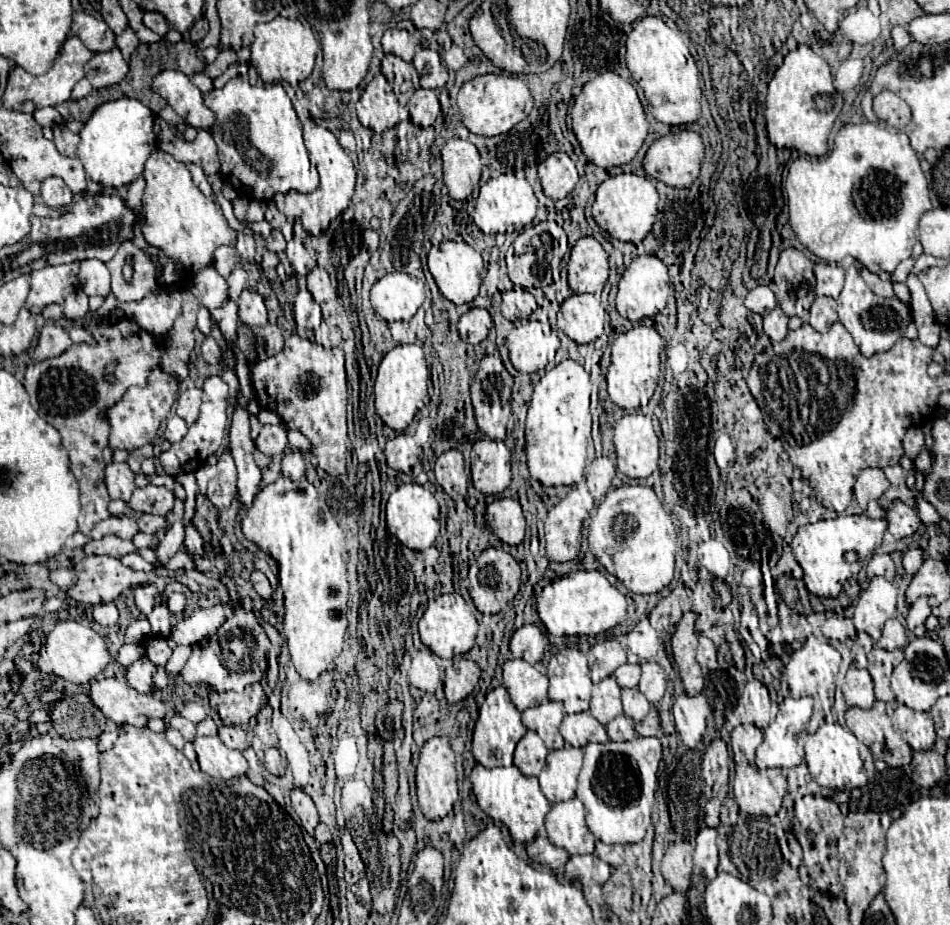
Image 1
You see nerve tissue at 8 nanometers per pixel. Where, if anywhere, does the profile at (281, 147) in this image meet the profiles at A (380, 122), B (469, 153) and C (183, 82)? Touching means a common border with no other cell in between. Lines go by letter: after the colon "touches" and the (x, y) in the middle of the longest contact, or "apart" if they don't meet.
A: apart
B: apart
C: touches (210, 109)

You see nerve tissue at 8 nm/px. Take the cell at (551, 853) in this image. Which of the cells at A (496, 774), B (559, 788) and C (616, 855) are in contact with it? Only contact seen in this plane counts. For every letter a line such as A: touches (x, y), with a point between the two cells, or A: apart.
A: touches (533, 839)
B: apart
C: apart

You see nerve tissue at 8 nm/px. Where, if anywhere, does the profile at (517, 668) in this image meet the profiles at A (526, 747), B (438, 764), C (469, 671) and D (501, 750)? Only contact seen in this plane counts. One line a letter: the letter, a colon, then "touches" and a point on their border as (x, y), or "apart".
A: apart
B: apart
C: apart
D: touches (511, 699)

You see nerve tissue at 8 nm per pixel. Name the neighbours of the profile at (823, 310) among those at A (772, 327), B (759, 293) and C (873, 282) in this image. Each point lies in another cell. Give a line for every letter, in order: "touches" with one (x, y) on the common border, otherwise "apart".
A: apart
B: apart
C: apart

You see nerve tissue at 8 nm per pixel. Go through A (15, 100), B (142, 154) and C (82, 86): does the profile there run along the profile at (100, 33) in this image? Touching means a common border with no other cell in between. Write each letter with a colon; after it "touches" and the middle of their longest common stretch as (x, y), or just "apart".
A: touches (83, 43)
B: apart
C: apart

